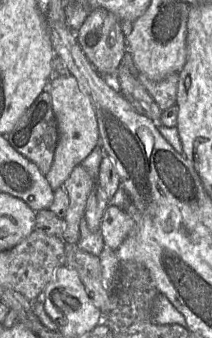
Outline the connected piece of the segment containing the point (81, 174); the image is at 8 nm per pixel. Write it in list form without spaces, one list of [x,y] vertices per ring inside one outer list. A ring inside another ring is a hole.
[[[82,164],[77,165],[63,184],[69,196],[69,207],[64,217],[65,230],[62,239],[66,244],[77,244],[80,238],[80,220],[85,214],[89,195],[95,185]]]

